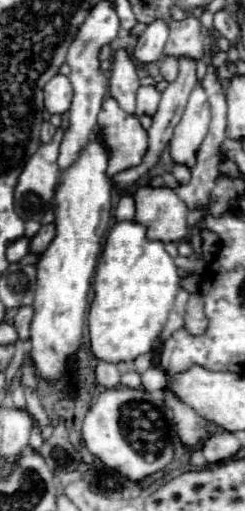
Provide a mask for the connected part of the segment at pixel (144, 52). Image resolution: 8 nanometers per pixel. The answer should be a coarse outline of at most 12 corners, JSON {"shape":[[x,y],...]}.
{"shape":[[163,20],[147,24],[133,48],[141,64],[161,60],[169,26]]}

